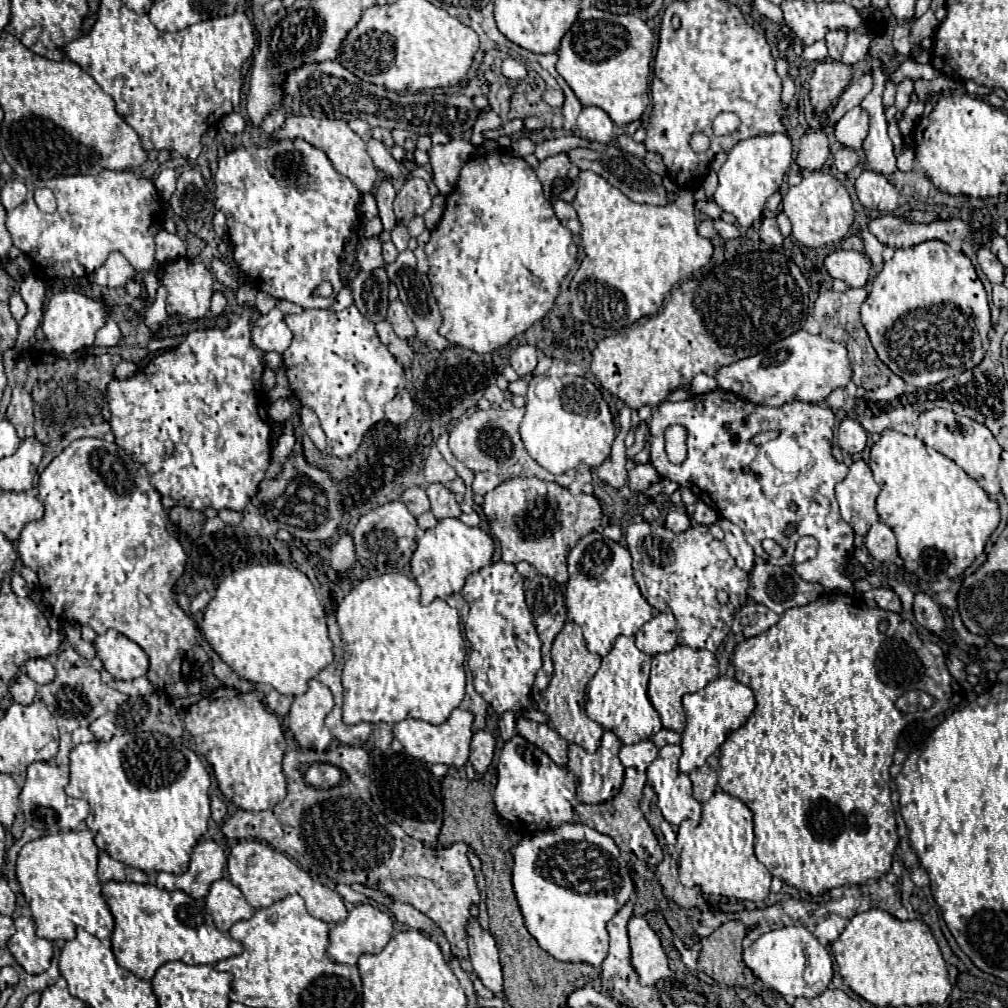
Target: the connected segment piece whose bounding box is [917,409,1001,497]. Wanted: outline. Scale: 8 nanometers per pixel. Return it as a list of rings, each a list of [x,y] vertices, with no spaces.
[[[931,409],[919,415],[919,427],[917,427],[917,437],[935,451],[943,453],[945,457],[953,459],[971,479],[975,479],[987,495],[997,495],[1001,491],[999,479],[997,479],[997,467],[999,467],[999,455],[1001,447],[991,435],[991,431],[983,425],[977,423],[969,417],[961,417],[953,411],[947,409]]]

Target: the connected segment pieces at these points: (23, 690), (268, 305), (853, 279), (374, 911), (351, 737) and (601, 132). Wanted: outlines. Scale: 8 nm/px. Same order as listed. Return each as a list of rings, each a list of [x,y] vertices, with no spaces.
[[[21,673],[9,683],[9,691],[11,691],[15,703],[31,705],[35,699],[35,693],[37,693],[37,683],[33,679],[29,679],[25,673]]]
[[[257,293],[257,301],[255,301],[255,307],[259,309],[259,313],[269,313],[273,307],[277,305],[277,299],[273,299],[273,297],[269,297],[267,293]]]
[[[835,251],[825,259],[831,277],[843,279],[849,287],[865,287],[871,277],[871,259],[859,251]]]
[[[363,903],[363,905],[355,905],[349,911],[349,917],[343,923],[337,923],[331,931],[329,931],[329,957],[337,963],[345,963],[345,965],[357,965],[357,959],[363,953],[371,953],[377,955],[383,951],[383,947],[389,943],[393,933],[393,921],[387,913],[383,913],[381,909]]]
[[[335,707],[327,719],[325,725],[329,727],[329,731],[343,743],[349,747],[361,747],[369,737],[371,737],[371,725],[369,723],[359,723],[359,725],[347,725],[341,719],[341,707]]]
[[[583,107],[581,115],[577,117],[577,127],[579,127],[581,137],[585,137],[589,141],[609,143],[615,137],[613,121],[599,107]]]

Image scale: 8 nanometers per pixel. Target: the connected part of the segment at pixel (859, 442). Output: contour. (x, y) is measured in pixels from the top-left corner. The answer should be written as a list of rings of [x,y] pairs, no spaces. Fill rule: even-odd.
[[[843,419],[837,429],[837,445],[849,455],[857,455],[867,445],[867,433],[853,419]]]

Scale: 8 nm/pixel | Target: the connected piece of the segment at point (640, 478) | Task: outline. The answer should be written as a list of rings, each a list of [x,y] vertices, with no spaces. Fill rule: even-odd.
[[[641,463],[635,469],[629,471],[629,487],[633,491],[643,491],[647,487],[651,487],[655,481],[659,481],[659,473],[651,463]]]

